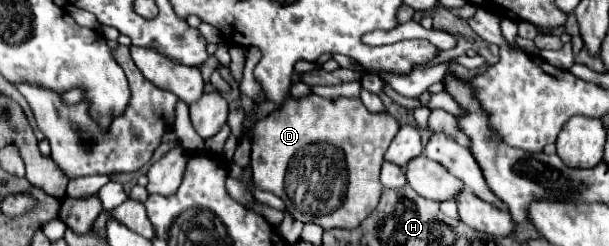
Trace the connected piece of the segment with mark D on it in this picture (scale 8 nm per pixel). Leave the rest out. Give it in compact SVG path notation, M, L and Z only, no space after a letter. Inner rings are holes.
M316 94L296 100L290 96L286 104L268 118L254 124L252 138L252 180L260 190L268 190L284 200L286 210L300 222L312 222L324 230L360 226L364 218L380 202L384 186L380 184L380 166L384 162L384 150L398 132L398 122L390 114L372 114L360 102L360 98L336 98L326 100Z

